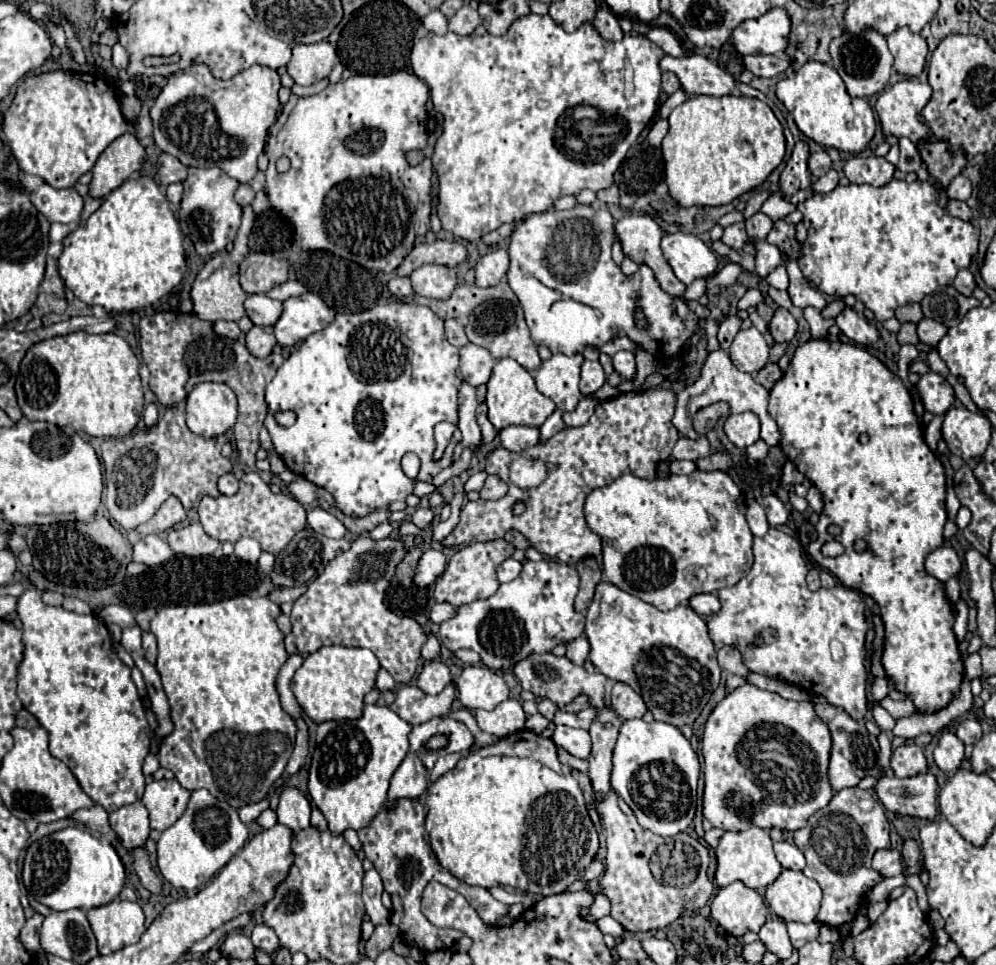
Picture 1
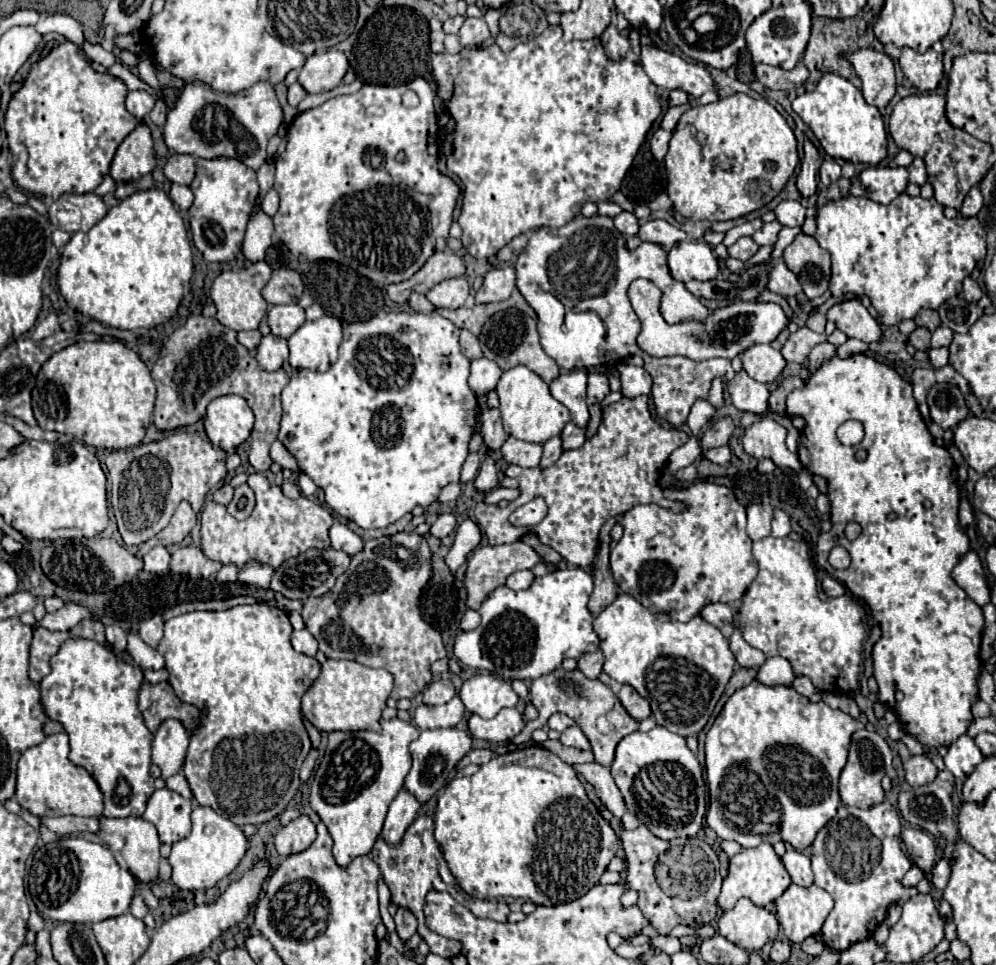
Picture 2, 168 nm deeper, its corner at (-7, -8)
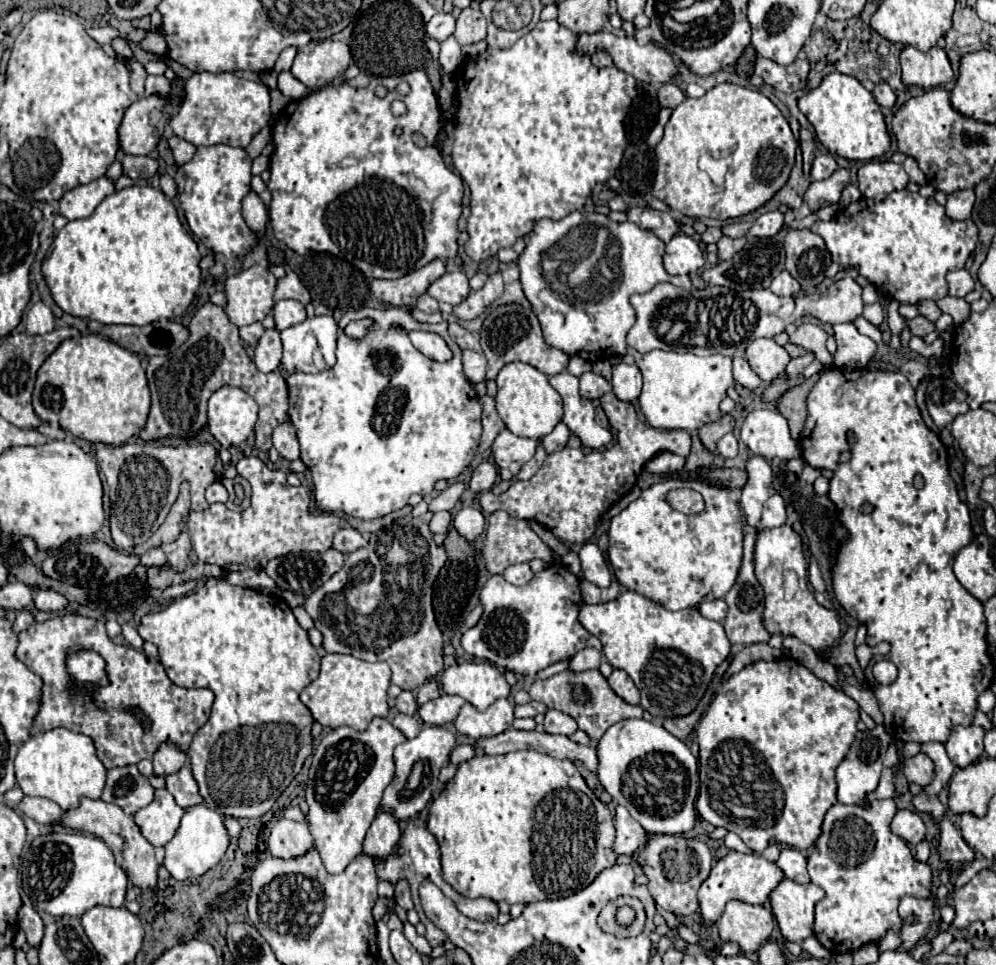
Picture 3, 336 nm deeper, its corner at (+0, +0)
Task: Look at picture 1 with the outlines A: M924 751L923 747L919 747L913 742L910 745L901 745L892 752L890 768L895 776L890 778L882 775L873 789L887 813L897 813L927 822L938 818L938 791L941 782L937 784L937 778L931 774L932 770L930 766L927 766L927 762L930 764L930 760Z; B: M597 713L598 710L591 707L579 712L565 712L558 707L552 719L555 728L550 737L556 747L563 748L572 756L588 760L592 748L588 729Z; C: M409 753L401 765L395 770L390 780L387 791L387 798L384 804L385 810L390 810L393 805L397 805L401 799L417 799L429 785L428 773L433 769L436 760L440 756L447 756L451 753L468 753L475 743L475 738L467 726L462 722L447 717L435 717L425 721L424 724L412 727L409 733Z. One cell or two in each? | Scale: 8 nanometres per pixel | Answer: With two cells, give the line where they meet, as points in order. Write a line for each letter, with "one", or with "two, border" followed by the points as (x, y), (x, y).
A: two, border (929, 769), (911, 777), (901, 778), (895, 776)
B: two, border (555, 725), (563, 724), (587, 730)
C: two, border (409, 753), (411, 752), (429, 771)

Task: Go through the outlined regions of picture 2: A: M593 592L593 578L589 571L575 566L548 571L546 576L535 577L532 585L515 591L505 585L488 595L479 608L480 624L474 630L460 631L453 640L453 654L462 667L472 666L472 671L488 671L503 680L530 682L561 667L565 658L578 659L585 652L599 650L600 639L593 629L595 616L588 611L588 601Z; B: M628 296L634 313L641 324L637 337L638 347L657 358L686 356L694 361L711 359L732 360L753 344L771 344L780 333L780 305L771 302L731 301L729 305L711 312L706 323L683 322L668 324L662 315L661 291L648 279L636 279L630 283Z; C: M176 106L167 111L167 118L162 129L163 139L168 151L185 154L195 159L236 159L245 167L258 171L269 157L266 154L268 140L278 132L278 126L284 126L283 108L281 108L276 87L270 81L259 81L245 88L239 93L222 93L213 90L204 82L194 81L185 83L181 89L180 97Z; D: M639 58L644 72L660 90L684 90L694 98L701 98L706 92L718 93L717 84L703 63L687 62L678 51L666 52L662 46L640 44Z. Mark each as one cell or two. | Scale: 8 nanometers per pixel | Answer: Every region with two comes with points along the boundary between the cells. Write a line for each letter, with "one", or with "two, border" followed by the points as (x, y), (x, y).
A: one
B: one
C: one
D: one

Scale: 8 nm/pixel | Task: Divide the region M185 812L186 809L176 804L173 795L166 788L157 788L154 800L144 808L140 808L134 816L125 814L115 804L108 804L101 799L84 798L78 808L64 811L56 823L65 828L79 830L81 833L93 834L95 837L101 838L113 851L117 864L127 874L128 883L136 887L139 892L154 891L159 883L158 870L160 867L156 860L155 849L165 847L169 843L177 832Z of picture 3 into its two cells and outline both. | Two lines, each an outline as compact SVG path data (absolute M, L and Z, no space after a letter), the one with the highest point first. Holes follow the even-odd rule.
M157 788L154 800L140 808L133 820L143 837L157 849L165 847L173 838L185 812L166 788Z
M84 798L78 808L64 811L56 823L59 826L79 830L81 833L93 834L95 837L101 838L107 844L107 847L113 851L117 864L127 874L128 883L136 887L139 892L154 891L154 888L158 886L160 864L156 860L154 846L143 837L141 830L134 823L133 816L125 814L115 804L108 804L101 799Z

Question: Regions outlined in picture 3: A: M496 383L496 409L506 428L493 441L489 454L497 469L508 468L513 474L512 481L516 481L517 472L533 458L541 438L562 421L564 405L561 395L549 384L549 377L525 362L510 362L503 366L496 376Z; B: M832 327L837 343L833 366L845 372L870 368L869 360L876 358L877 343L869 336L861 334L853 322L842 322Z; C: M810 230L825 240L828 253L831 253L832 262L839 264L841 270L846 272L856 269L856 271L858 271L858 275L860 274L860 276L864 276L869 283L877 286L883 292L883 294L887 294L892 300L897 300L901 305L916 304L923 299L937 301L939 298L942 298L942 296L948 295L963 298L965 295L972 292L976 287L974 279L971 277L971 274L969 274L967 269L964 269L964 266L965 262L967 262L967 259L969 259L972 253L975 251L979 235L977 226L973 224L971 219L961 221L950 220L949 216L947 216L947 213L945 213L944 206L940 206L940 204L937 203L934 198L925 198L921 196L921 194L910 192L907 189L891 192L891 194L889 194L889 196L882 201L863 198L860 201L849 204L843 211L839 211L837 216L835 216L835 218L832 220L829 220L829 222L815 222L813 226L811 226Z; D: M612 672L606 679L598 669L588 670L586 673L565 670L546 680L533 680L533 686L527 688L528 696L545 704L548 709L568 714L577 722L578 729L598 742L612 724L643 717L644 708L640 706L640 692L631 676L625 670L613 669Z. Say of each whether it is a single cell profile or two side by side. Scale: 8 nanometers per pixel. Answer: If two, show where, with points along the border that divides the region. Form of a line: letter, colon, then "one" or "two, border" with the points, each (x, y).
A: two, border (506, 428), (516, 435), (531, 437), (539, 441)
B: one
C: two, border (963, 269), (953, 269), (945, 277), (948, 294)
D: two, border (607, 679), (608, 685), (618, 695), (629, 703), (639, 705)

